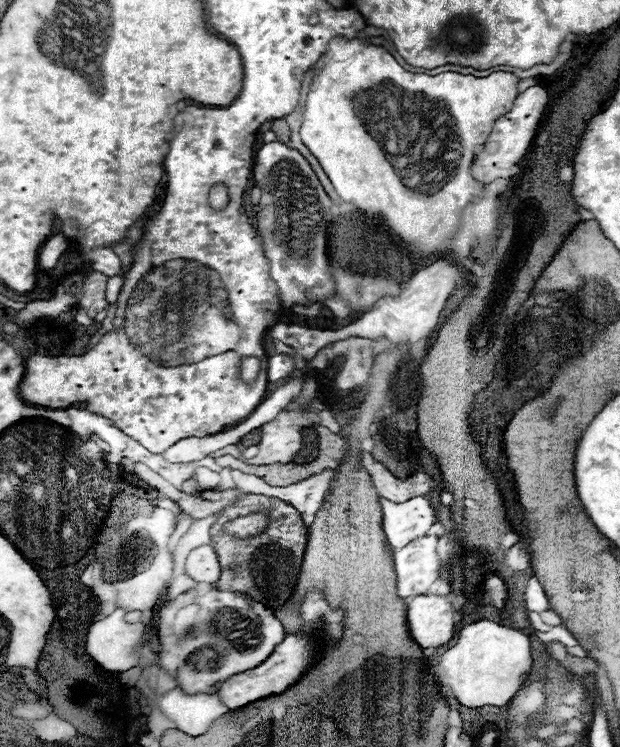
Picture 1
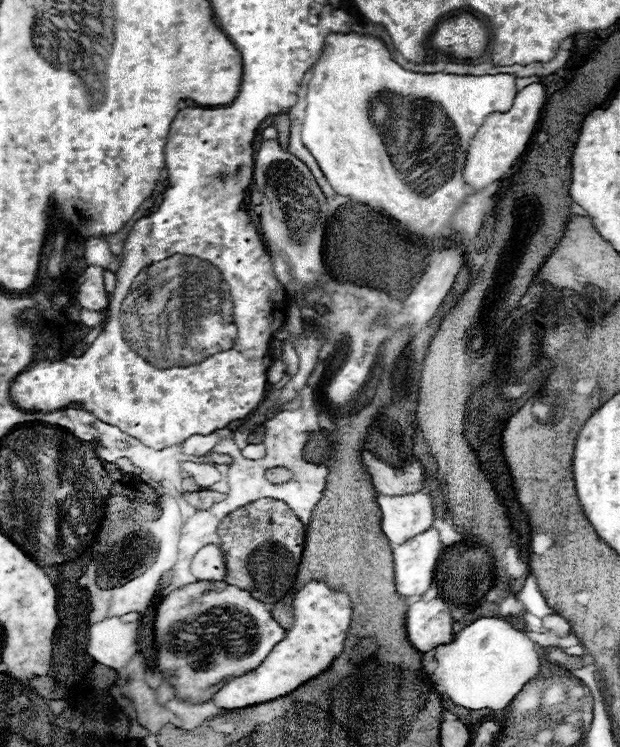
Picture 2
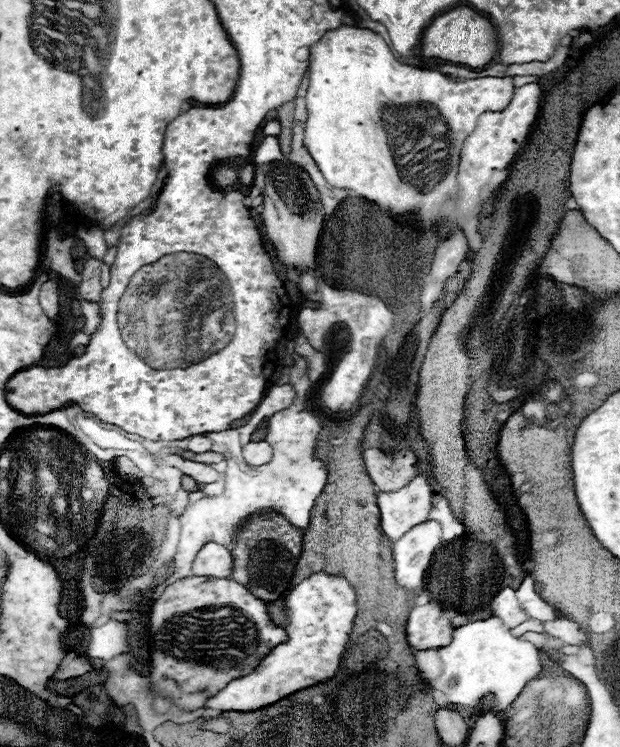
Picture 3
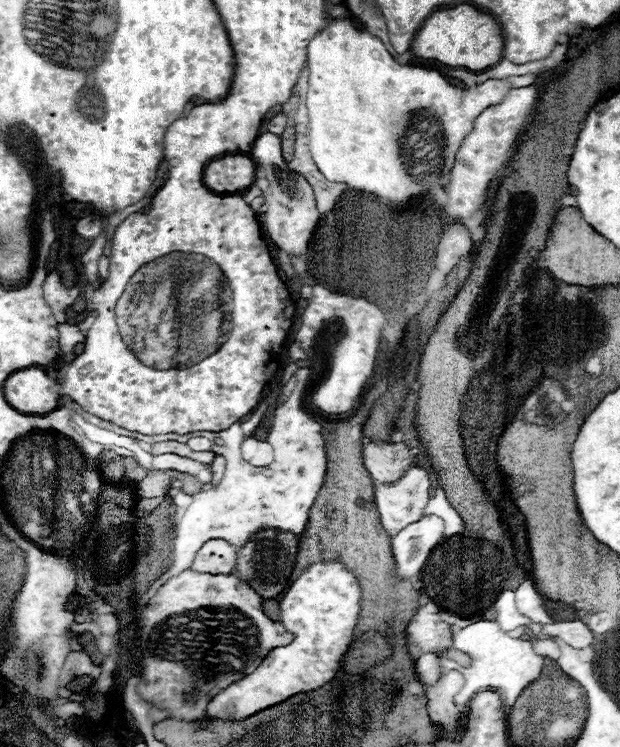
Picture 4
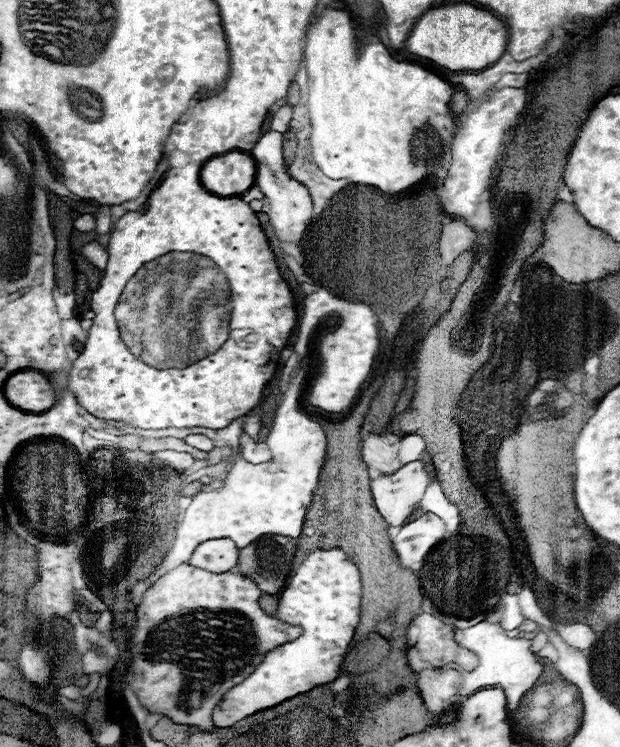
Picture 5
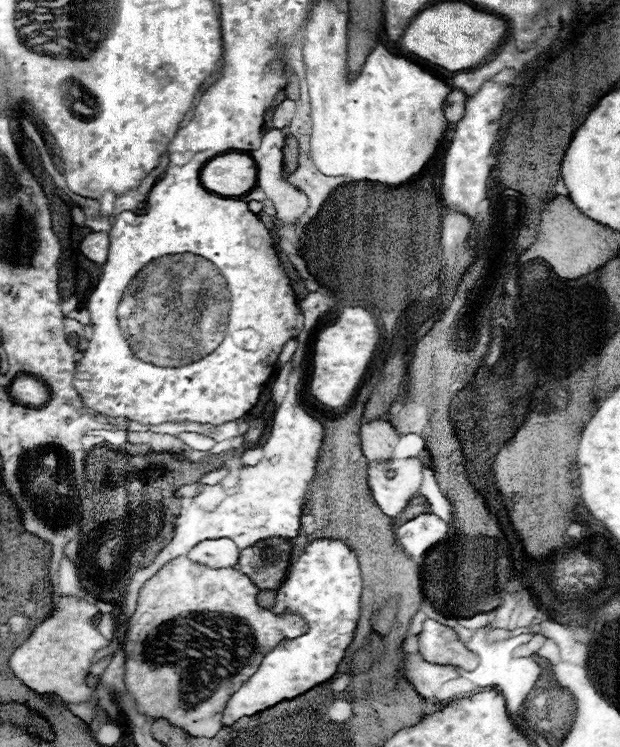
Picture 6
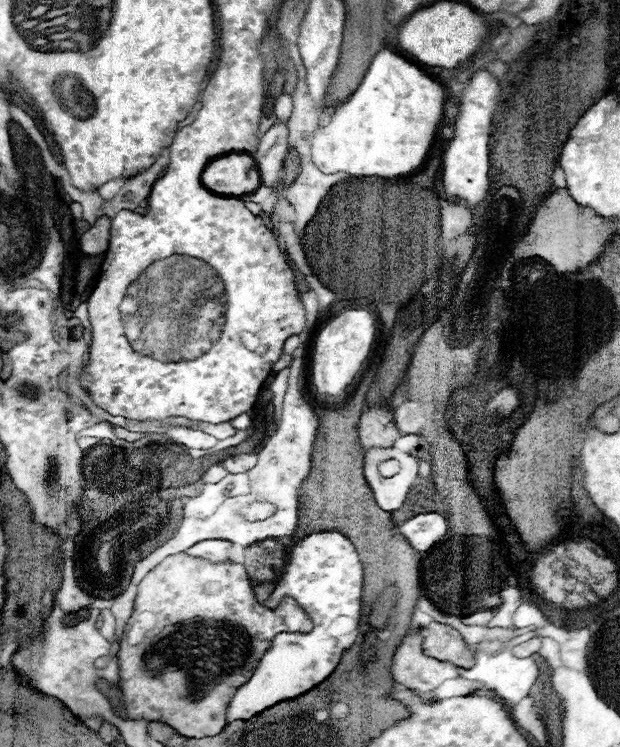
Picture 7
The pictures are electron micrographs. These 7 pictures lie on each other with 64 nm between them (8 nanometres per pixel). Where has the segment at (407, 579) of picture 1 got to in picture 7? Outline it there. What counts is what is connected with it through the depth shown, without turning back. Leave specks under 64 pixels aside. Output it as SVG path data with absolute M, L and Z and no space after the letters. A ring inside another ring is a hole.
M426 512L426 514L418 514L410 520L406 520L398 528L398 532L408 540L408 544L418 554L424 554L438 540L442 540L442 536L448 532L448 524L446 524L444 516L440 516L436 512Z

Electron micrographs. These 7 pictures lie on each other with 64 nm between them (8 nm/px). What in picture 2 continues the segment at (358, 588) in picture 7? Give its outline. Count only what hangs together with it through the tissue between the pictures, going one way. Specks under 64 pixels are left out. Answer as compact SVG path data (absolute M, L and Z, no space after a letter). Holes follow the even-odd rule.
M312 580L300 592L296 592L292 608L294 626L286 630L286 638L276 644L276 648L258 668L232 678L214 694L212 700L220 704L220 708L246 708L264 700L274 700L276 696L284 696L326 670L332 660L342 652L352 618L352 606L344 592L332 592L324 582Z

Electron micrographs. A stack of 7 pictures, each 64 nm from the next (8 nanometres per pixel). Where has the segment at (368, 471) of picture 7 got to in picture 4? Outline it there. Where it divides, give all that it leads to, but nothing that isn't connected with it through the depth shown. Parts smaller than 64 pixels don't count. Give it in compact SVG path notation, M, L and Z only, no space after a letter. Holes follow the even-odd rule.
M414 466L396 484L376 484L374 488L380 520L390 536L396 536L408 524L424 516L430 498L430 478L424 468Z

